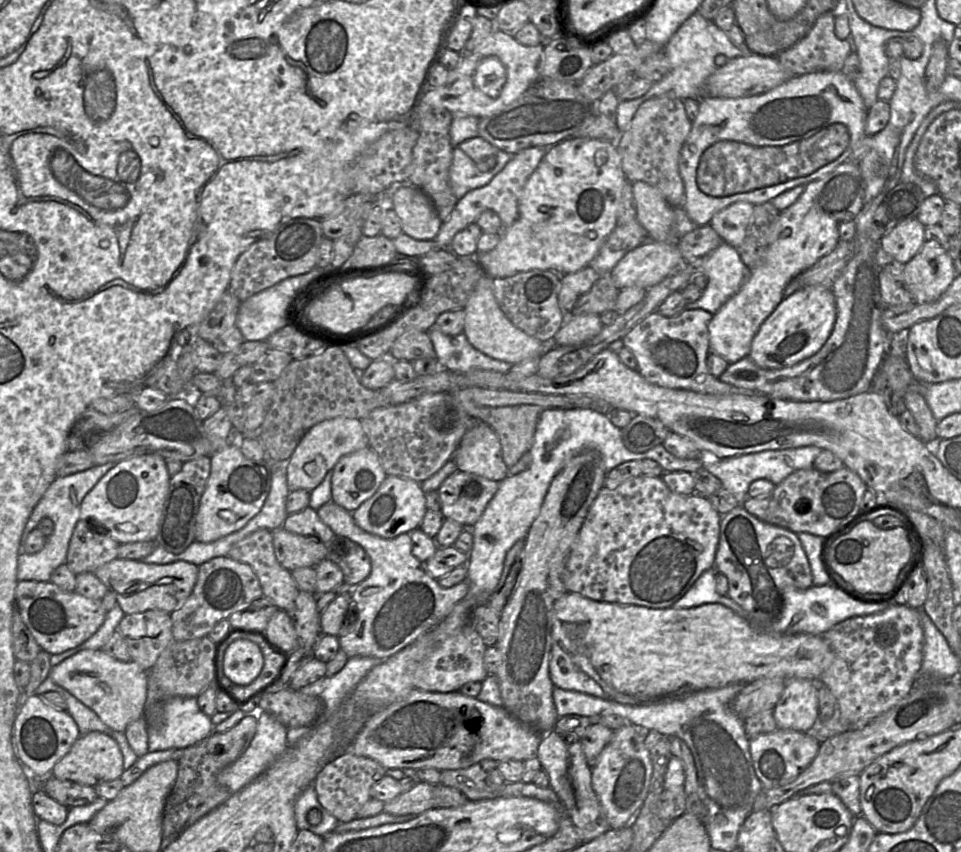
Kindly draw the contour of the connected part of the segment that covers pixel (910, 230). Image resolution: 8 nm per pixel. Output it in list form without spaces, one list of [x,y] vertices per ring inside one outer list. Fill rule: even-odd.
[[[916,217],[905,220],[882,236],[879,247],[898,262],[906,264],[922,248],[925,229]]]

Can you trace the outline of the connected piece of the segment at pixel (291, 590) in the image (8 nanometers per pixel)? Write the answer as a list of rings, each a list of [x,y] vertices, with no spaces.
[[[259,529],[234,544],[227,556],[236,561],[248,564],[260,581],[263,597],[271,599],[279,609],[290,612],[293,611],[300,589],[291,571],[284,568],[277,560],[272,534],[273,532],[268,529]]]

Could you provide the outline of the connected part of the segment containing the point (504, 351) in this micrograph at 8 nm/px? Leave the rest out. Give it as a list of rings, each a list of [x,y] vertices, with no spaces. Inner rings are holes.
[[[484,274],[479,279],[463,310],[463,333],[474,348],[493,359],[515,365],[526,359],[541,356],[549,349],[549,343],[542,343],[529,336],[506,317],[495,299],[493,278],[488,275]]]

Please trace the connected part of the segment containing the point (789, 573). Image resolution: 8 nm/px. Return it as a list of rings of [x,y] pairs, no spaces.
[[[742,505],[721,516],[714,568],[727,577],[727,596],[750,615],[751,624],[771,624],[781,613],[787,587],[808,589],[814,585],[798,535],[758,519]]]

